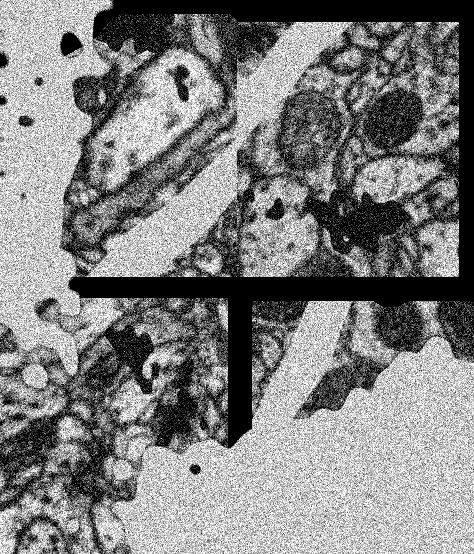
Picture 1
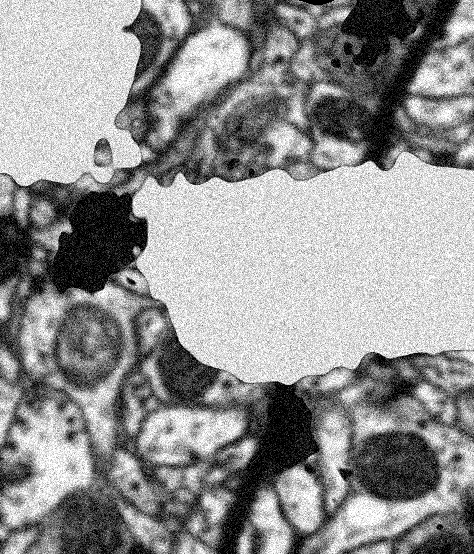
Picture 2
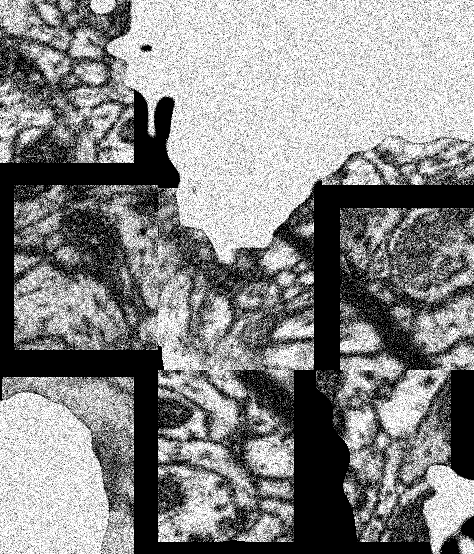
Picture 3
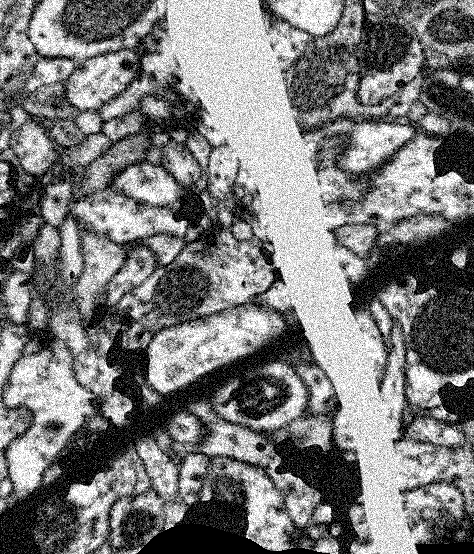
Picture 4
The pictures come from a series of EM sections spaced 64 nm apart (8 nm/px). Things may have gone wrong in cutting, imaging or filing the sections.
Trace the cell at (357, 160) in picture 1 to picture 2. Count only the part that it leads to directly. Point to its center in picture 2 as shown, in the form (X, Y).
(140, 399)

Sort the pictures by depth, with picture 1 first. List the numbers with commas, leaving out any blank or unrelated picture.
1, 2, 3, 4

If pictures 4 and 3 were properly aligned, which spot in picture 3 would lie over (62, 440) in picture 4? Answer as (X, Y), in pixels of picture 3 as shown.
(435, 386)

